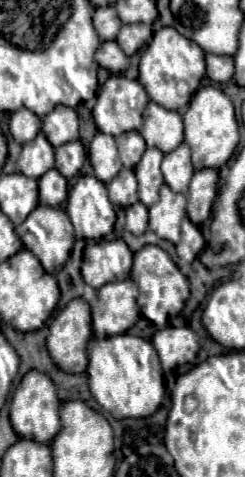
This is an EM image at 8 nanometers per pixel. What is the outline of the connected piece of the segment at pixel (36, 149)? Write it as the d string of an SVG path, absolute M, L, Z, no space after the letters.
M42 132L30 144L24 144L16 166L30 178L40 178L44 172L54 168L54 148Z

